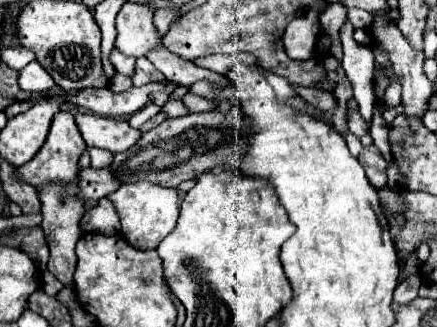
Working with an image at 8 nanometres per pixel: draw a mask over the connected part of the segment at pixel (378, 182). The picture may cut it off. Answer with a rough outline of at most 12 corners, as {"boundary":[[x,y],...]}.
{"boundary":[[361,151],[369,183],[375,189],[387,185],[387,161],[379,151]]}

